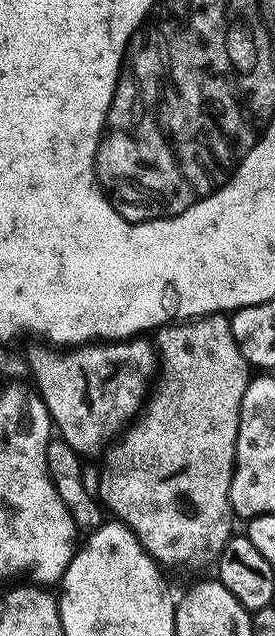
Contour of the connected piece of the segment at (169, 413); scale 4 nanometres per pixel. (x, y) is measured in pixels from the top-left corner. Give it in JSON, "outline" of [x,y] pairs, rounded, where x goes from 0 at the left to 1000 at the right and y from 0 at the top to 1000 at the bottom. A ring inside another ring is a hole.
{"outline":[[[811,492],[589,511],[564,524],[564,547],[578,557],[578,597],[513,648],[378,714],[360,781],[378,799],[498,843],[575,888],[731,895],[785,884],[855,838],[833,774],[862,720],[869,646],[913,597],[913,575],[884,564],[869,539],[855,539],[836,500]]]}

